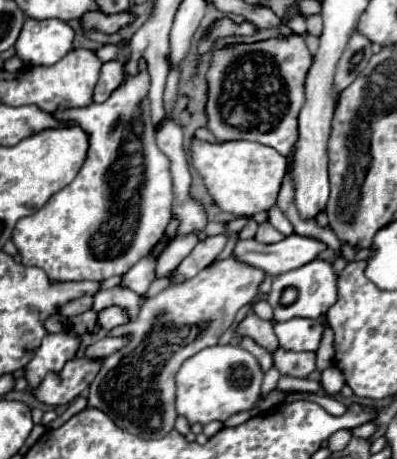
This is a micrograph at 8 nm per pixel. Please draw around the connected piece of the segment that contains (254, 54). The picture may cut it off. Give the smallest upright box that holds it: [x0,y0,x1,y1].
[205,33,311,157]

